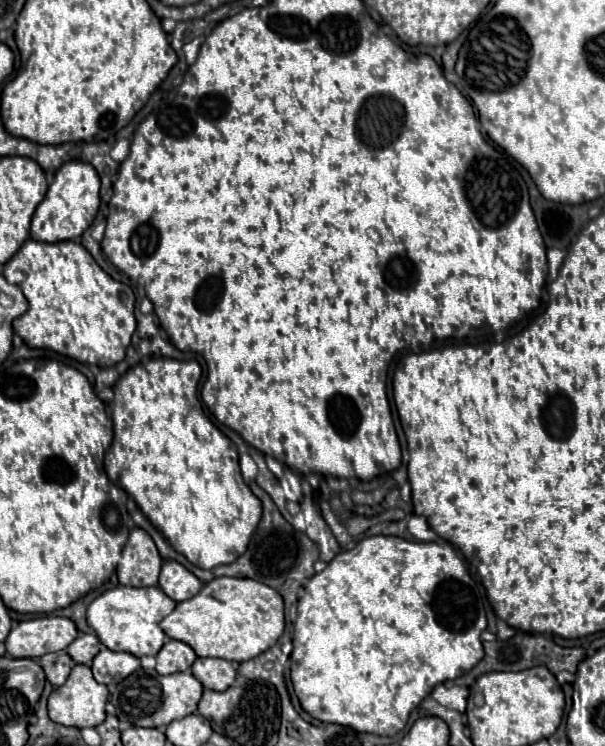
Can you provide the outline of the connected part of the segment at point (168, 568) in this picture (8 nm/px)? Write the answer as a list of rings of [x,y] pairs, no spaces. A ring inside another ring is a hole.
[[[164,561],[158,587],[176,603],[194,597],[202,589],[202,581],[176,561]]]

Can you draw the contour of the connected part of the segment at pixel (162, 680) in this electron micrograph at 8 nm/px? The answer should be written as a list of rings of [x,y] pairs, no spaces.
[[[138,669],[128,675],[122,683],[116,685],[114,693],[110,695],[110,703],[116,707],[116,715],[120,719],[130,721],[136,727],[166,727],[174,719],[182,719],[196,711],[196,705],[202,697],[202,683],[192,675],[192,671],[172,673],[172,675],[158,675],[156,669]]]

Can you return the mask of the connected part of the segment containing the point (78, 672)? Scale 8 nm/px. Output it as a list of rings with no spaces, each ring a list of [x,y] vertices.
[[[76,665],[68,677],[68,681],[62,687],[56,687],[52,691],[52,695],[48,697],[48,715],[54,723],[66,725],[66,727],[98,727],[104,719],[106,719],[106,697],[108,697],[108,689],[106,685],[98,683],[92,677],[90,667],[86,665]]]

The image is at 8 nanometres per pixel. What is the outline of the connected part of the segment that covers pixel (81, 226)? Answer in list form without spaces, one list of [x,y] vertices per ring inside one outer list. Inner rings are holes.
[[[68,161],[66,165],[62,165],[52,185],[48,187],[44,201],[36,207],[36,213],[32,217],[30,237],[34,241],[44,241],[44,243],[78,239],[92,225],[98,213],[98,205],[100,205],[98,191],[100,191],[100,179],[90,163]]]

